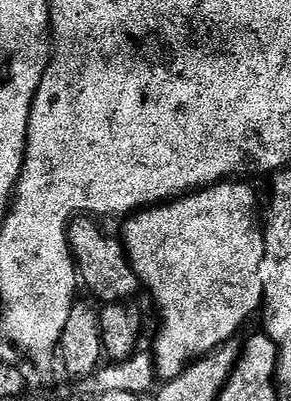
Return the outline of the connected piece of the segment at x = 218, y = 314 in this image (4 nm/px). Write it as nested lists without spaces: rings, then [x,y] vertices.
[[[224,181],[212,183],[209,187],[204,187],[197,191],[192,191],[182,197],[176,197],[166,203],[158,204],[154,207],[145,207],[135,212],[126,220],[121,234],[121,247],[131,263],[131,268],[137,273],[140,284],[151,294],[151,299],[155,302],[155,307],[159,310],[159,332],[155,335],[155,351],[153,350],[155,361],[155,374],[160,380],[166,381],[177,378],[189,363],[204,358],[211,352],[222,347],[224,343],[232,342],[236,338],[235,334],[243,327],[243,322],[251,314],[258,312],[263,305],[263,286],[261,285],[261,257],[265,257],[265,241],[263,240],[263,227],[261,226],[261,207],[259,211],[259,199],[255,196],[255,191],[247,181]]]

